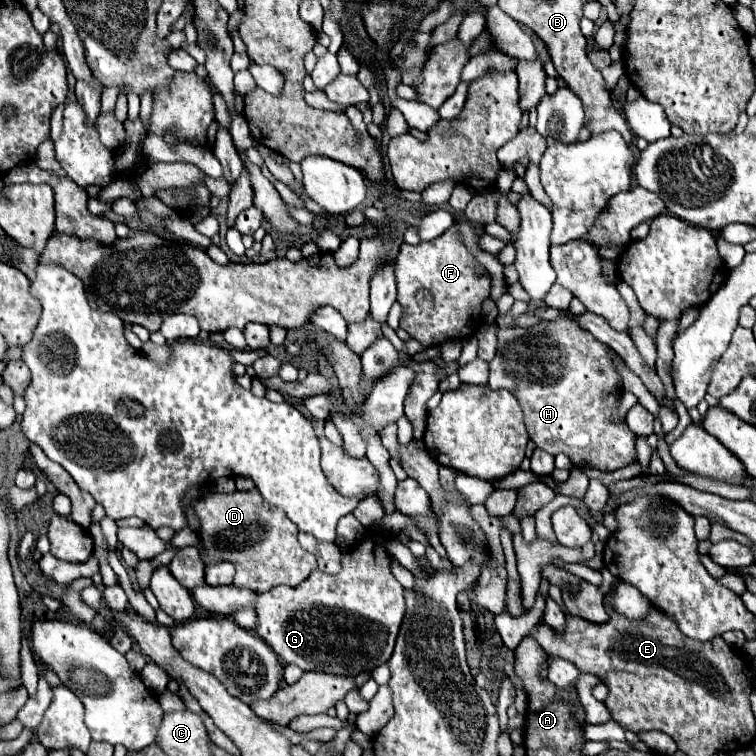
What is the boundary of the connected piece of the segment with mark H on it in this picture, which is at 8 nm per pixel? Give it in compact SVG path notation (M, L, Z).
M569 318L541 322L531 328L499 328L497 356L489 362L491 390L509 390L521 404L529 438L537 448L557 456L565 454L579 468L617 470L635 462L635 434L617 420L617 402L623 394L621 378L611 366L605 346Z

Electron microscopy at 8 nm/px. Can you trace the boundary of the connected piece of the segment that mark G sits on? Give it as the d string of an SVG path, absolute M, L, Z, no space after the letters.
M373 530L373 536L365 536L351 552L341 556L341 572L331 576L315 570L299 586L275 586L269 592L257 594L255 614L257 626L253 628L273 652L287 664L297 664L301 670L319 670L329 674L361 674L385 664L399 634L399 626L405 614L405 588L395 580L391 572L393 556L389 554L389 540L383 532Z

